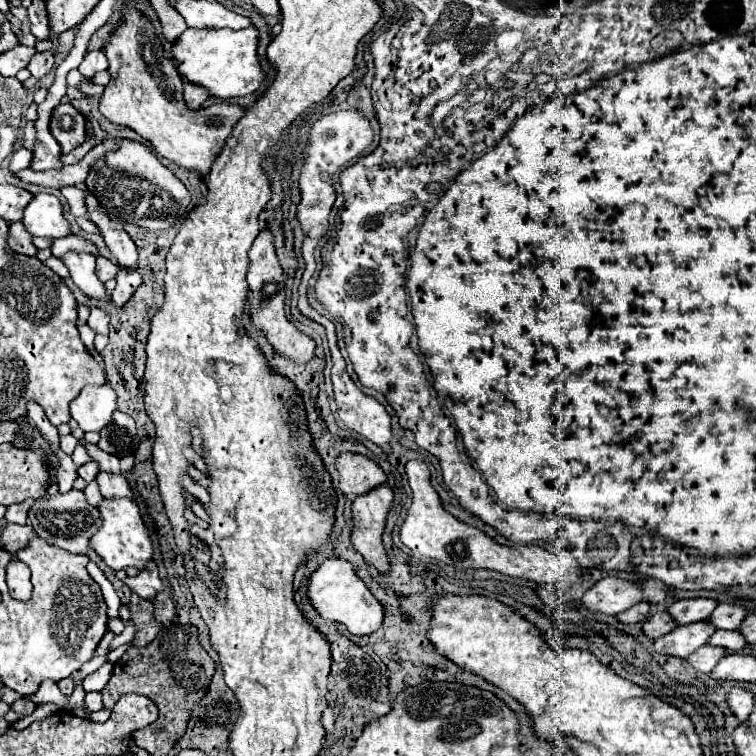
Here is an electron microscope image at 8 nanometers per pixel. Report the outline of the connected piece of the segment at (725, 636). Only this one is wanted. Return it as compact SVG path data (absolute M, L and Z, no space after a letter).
M720 629L720 631L716 631L714 633L714 637L710 637L710 641L708 641L710 645L718 645L718 647L724 647L724 649L728 649L728 651L742 651L748 643L746 643L746 639L744 639L744 635L740 633L740 631L724 631L724 629Z

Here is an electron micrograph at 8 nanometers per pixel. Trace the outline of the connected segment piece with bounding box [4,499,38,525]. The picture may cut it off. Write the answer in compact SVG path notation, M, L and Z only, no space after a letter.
M30 499L30 501L22 501L22 503L18 503L18 505L10 505L8 511L6 511L6 515L4 515L4 519L6 519L8 523L26 525L26 523L28 523L28 511L30 511L30 507L32 507L36 501L38 501L38 499Z

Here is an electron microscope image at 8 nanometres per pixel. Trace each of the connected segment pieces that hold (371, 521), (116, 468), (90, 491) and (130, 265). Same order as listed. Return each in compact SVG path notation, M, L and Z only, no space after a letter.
M380 485L374 493L362 495L352 503L354 531L352 543L358 553L364 555L368 565L380 573L390 573L390 553L382 541L386 529L386 517L394 503L394 493L388 485Z
M80 441L80 443L88 449L90 457L92 457L96 463L100 463L100 469L102 469L102 471L122 475L122 469L120 469L120 459L118 459L118 457L114 457L114 455L110 455L110 453L104 453L104 451L100 451L96 445L90 445L90 443L86 443L86 441Z
M96 481L88 483L88 487L84 489L84 493L86 493L86 499L90 501L90 505L94 505L94 507L98 507L98 505L100 505L100 501L104 501L102 493L98 491L98 483L96 483Z
M92 211L90 219L98 225L100 235L104 237L106 245L110 247L110 251L114 253L116 261L120 267L124 269L138 269L138 247L136 243L130 239L130 235L122 229L120 223L112 221L106 213L102 211Z

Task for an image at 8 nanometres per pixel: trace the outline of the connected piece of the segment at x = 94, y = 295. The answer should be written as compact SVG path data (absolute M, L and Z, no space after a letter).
M66 253L60 257L66 267L70 269L70 277L76 283L76 287L82 289L84 295L90 299L104 299L104 295L110 295L110 291L104 287L104 283L96 275L96 257L88 253Z

